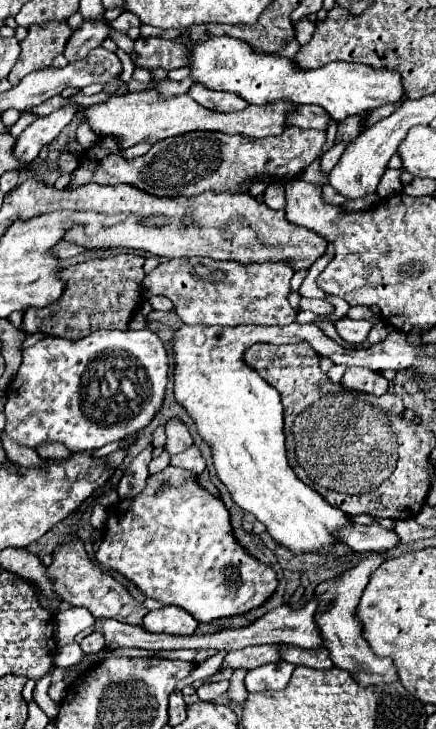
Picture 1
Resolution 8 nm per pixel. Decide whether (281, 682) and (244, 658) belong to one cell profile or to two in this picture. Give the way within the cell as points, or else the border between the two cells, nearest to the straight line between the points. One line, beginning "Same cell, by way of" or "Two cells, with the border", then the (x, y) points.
Two cells, with the border (247, 670), (251, 670), (255, 667), (260, 667), (261, 665), (274, 663), (280, 660)

